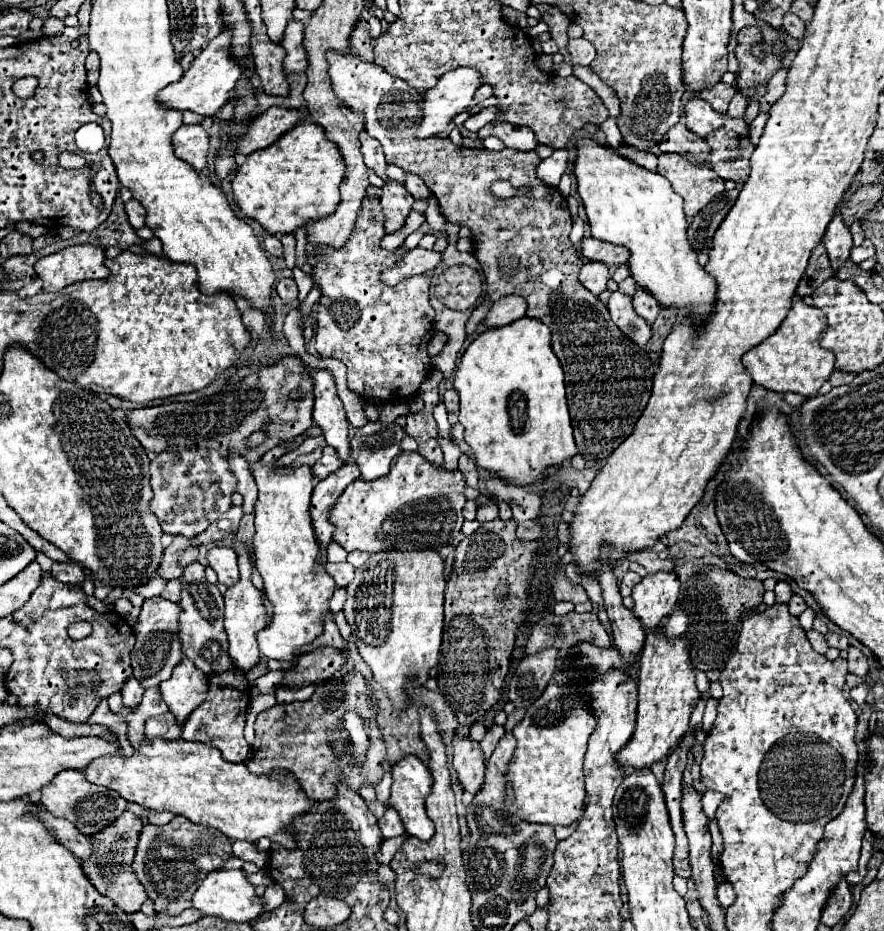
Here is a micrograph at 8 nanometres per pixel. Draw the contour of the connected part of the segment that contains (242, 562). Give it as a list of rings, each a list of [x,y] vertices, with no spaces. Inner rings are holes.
[[[245,514],[243,520],[241,520],[241,526],[239,526],[239,532],[235,534],[235,550],[237,550],[237,556],[239,556],[239,570],[241,570],[241,580],[227,588],[225,592],[225,632],[227,632],[227,640],[229,640],[229,654],[231,654],[231,660],[233,664],[247,672],[251,670],[253,666],[259,664],[261,656],[259,656],[259,648],[257,648],[257,642],[255,642],[255,634],[259,630],[263,630],[263,626],[267,624],[265,620],[265,606],[263,606],[263,592],[257,590],[253,584],[251,584],[251,572],[253,572],[253,562],[251,562],[251,556],[249,556],[249,548],[251,546],[251,536],[253,536],[253,514]]]

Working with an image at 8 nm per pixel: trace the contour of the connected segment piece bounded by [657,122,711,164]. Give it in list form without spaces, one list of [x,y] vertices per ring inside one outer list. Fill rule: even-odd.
[[[681,122],[675,124],[663,138],[663,142],[657,146],[659,152],[675,152],[685,156],[689,162],[695,164],[707,164],[711,148],[707,146],[707,140],[689,132]]]

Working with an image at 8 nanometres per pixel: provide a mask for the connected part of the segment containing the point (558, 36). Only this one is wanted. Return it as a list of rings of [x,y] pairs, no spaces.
[[[537,4],[537,8],[541,10],[543,14],[543,22],[551,28],[551,38],[557,42],[559,46],[559,52],[565,56],[565,62],[571,62],[569,54],[567,54],[567,26],[569,26],[569,18],[555,6],[549,6],[549,4]]]

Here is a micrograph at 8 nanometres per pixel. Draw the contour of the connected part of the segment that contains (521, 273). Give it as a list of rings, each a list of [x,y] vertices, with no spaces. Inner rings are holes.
[[[327,52],[327,60],[333,92],[339,100],[351,106],[351,110],[365,116],[367,134],[381,142],[387,164],[395,164],[405,172],[421,176],[431,194],[437,198],[445,220],[457,226],[467,226],[471,230],[469,238],[473,242],[473,256],[479,260],[489,286],[487,302],[493,304],[503,296],[519,294],[527,300],[527,316],[537,318],[549,326],[551,348],[565,370],[567,400],[577,450],[585,460],[605,460],[607,456],[611,456],[613,450],[633,432],[641,412],[645,410],[651,396],[655,368],[651,364],[649,354],[643,348],[639,352],[631,348],[625,334],[609,318],[607,306],[579,282],[577,274],[583,266],[583,260],[569,240],[571,214],[567,208],[567,200],[559,190],[545,186],[535,176],[541,158],[535,152],[517,152],[511,148],[505,148],[501,152],[469,150],[455,146],[449,138],[417,140],[413,134],[415,126],[419,126],[421,120],[423,96],[415,88],[407,86],[407,82],[403,82],[401,78],[387,74],[381,66],[363,62],[353,54],[343,56],[337,52]],[[495,180],[507,180],[513,188],[529,188],[529,192],[525,196],[499,200],[489,190]]]

